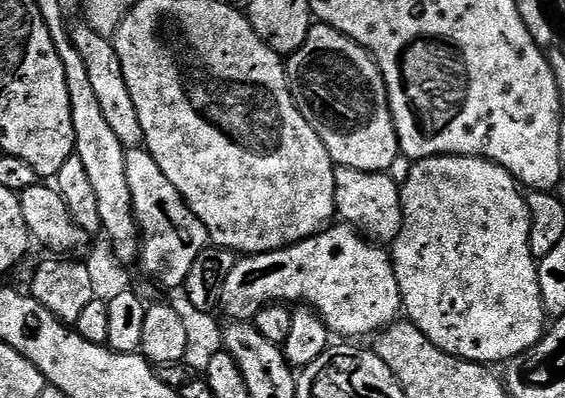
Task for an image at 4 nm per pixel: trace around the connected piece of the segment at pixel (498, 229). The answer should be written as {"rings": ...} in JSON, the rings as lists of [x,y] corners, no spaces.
{"rings":[[[425,157],[422,161],[414,161],[409,167],[407,183],[401,186],[401,206],[403,207],[403,227],[396,241],[392,242],[391,256],[395,279],[399,283],[401,292],[403,313],[415,327],[419,327],[419,331],[423,331],[423,335],[427,335],[427,339],[431,339],[431,343],[435,343],[435,347],[439,347],[444,353],[449,353],[453,357],[461,357],[465,361],[507,363],[512,357],[517,357],[532,345],[536,345],[545,336],[547,314],[539,291],[538,258],[531,255],[529,246],[531,231],[529,203],[522,186],[517,184],[515,178],[504,167],[485,157]]]}

